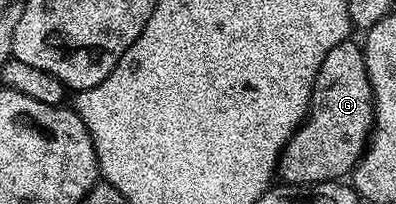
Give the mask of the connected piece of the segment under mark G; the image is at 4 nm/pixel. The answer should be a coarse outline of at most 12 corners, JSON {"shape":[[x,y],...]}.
{"shape":[[340,39],[307,118],[279,156],[286,184],[346,178],[375,96],[362,48]]}

